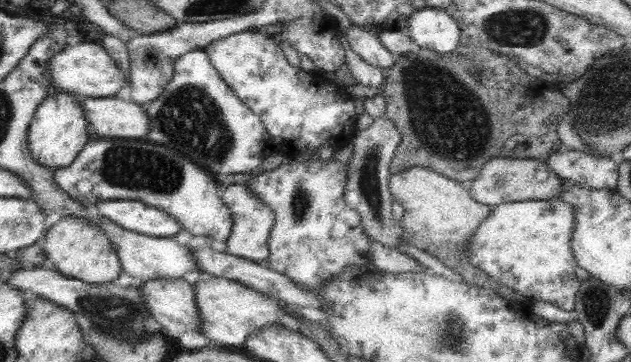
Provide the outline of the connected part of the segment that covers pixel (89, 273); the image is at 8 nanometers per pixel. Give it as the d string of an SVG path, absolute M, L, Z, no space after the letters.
M63 216L45 230L45 236L41 240L41 248L49 268L61 272L67 278L75 278L87 284L105 284L115 282L121 276L121 262L115 254L113 244L97 224L91 224L81 216Z

